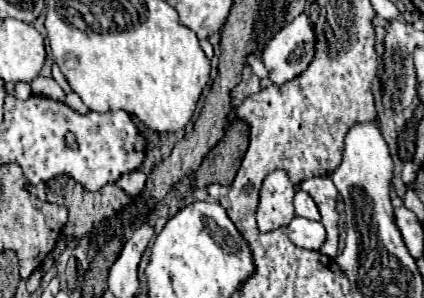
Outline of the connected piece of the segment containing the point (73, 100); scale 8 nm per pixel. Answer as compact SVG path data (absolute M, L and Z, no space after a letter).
M70 92L70 94L66 94L66 100L64 100L72 110L76 110L78 114L88 114L90 110L82 104L82 100L80 100L80 96L76 94L76 92Z

